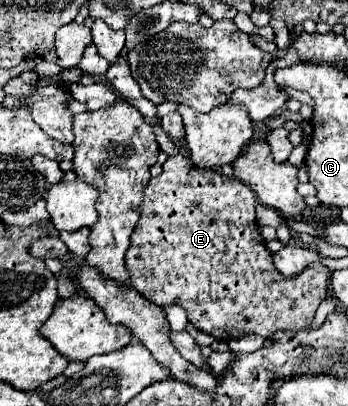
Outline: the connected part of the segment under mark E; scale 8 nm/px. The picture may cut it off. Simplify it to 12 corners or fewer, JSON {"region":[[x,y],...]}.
{"region":[[168,156],[132,288],[218,340],[304,330],[316,262],[282,276],[240,180]]}

